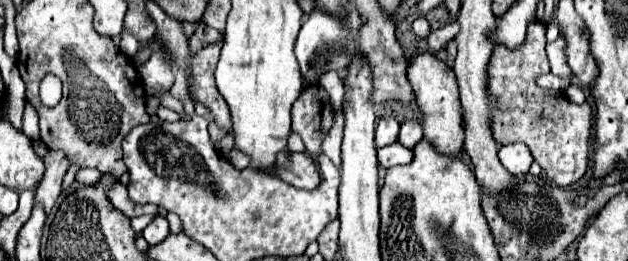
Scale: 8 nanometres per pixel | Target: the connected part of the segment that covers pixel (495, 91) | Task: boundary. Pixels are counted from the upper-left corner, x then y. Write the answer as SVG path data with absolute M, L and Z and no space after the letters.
M543 22L527 26L527 42L519 50L507 50L507 46L495 46L491 64L487 64L487 92L491 100L491 132L499 146L525 142L551 182L561 188L573 186L587 170L589 136L593 110L589 102L573 104L563 92L539 88L535 76L549 72L545 54L545 30Z

